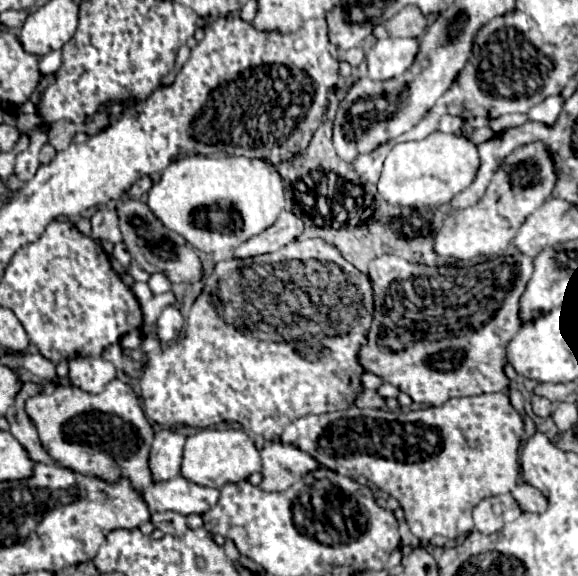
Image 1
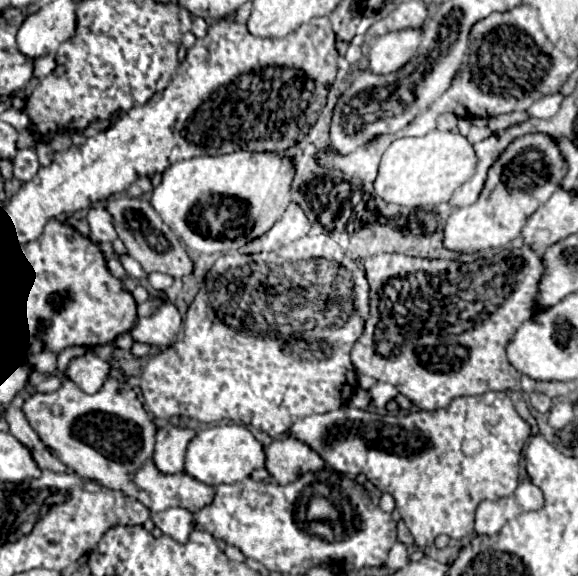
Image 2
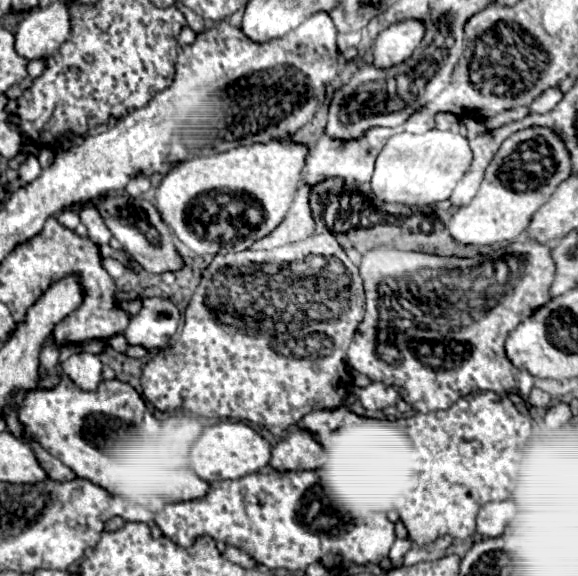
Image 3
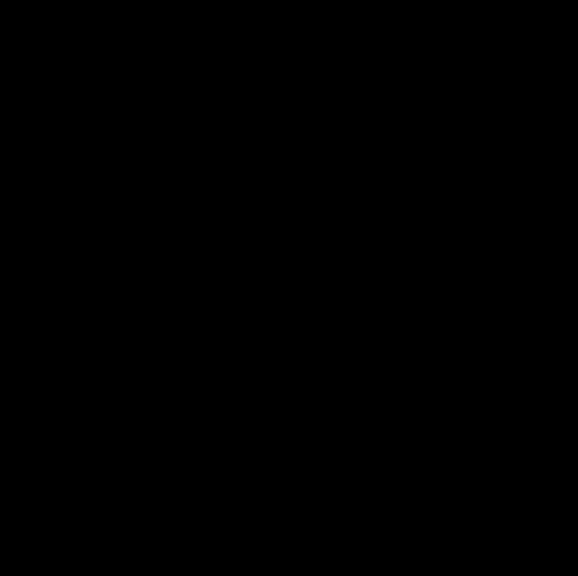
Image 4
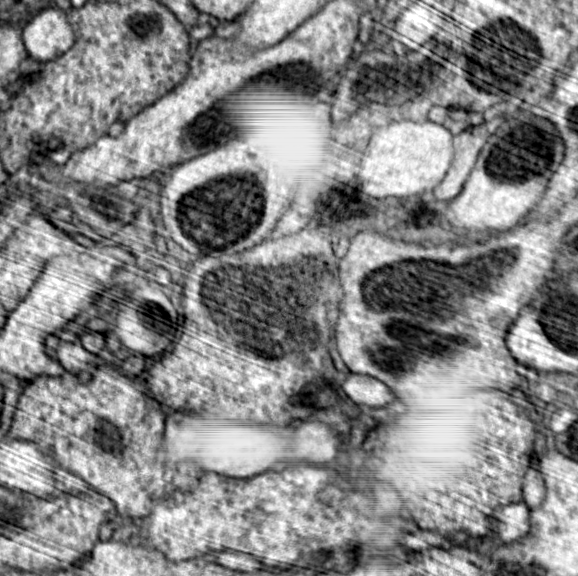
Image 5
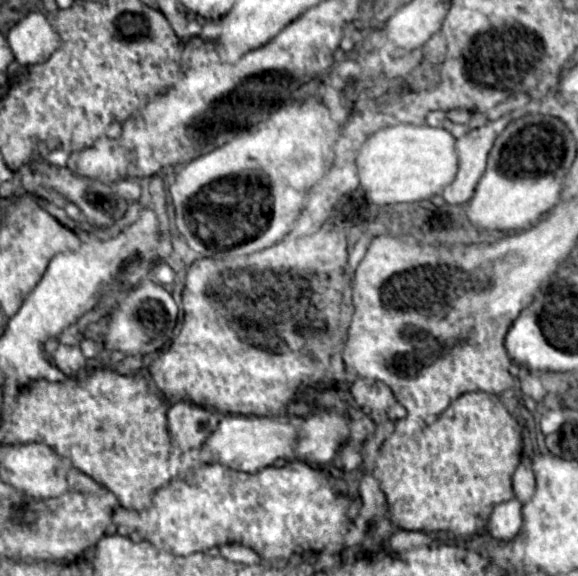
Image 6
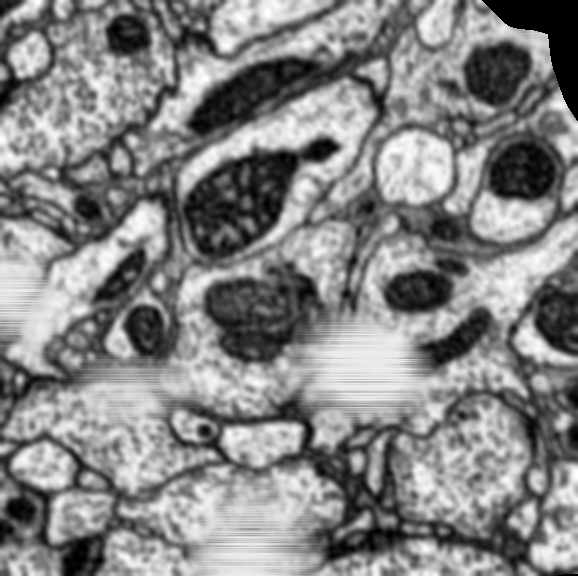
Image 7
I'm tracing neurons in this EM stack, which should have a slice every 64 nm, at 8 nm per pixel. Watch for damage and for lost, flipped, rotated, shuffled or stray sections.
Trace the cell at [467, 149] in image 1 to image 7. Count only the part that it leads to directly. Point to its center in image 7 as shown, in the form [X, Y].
[414, 167]

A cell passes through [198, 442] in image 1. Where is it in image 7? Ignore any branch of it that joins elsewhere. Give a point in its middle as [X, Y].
[251, 445]

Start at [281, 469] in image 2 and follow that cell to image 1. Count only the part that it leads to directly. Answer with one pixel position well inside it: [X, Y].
[282, 466]

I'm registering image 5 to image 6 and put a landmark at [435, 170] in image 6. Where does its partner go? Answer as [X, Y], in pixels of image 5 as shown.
[427, 165]

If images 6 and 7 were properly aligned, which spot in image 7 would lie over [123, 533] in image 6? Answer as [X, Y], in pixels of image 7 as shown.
[128, 525]

